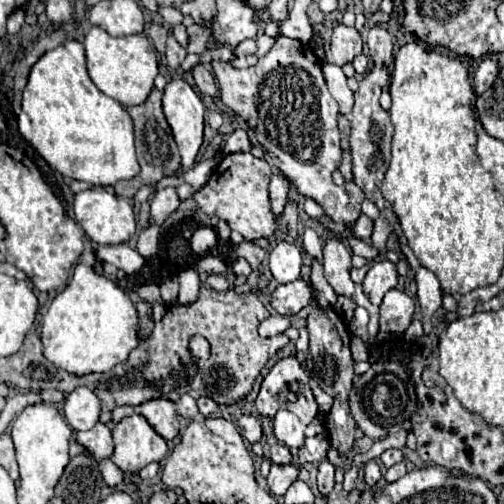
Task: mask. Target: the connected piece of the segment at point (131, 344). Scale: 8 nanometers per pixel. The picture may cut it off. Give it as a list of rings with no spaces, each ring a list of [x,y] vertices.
[[[78,263],[74,267],[74,275],[68,283],[68,287],[54,297],[50,303],[44,319],[42,319],[42,347],[44,357],[54,363],[60,369],[66,369],[74,375],[86,375],[86,373],[104,373],[116,367],[118,363],[124,363],[132,349],[138,345],[138,315],[136,307],[130,301],[130,297],[106,275],[100,275],[94,271],[94,267]]]

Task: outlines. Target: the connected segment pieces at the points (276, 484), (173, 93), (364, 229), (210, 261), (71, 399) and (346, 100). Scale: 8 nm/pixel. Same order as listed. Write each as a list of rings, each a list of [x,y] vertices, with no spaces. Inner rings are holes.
[[[272,465],[270,473],[266,477],[270,493],[284,495],[288,491],[288,487],[298,479],[298,471],[300,471],[300,467],[296,467],[296,465]]]
[[[176,77],[166,85],[162,105],[172,135],[180,147],[182,167],[188,169],[194,165],[202,145],[204,103],[184,79]]]
[[[360,215],[358,217],[358,221],[356,221],[356,225],[354,225],[354,237],[358,237],[358,239],[370,239],[370,235],[372,235],[372,231],[374,231],[374,221],[370,219],[370,217],[366,217],[366,215]]]
[[[206,255],[200,261],[196,261],[194,271],[198,271],[198,275],[212,275],[212,273],[222,275],[222,273],[226,273],[226,263],[222,259],[218,259],[218,257]]]
[[[76,387],[64,403],[64,417],[74,431],[88,431],[100,419],[102,403],[88,387]]]
[[[324,65],[322,71],[324,71],[324,79],[326,79],[326,85],[328,85],[332,97],[340,105],[340,113],[348,115],[354,107],[354,97],[352,97],[352,91],[350,91],[348,83],[346,83],[344,71],[338,65]]]

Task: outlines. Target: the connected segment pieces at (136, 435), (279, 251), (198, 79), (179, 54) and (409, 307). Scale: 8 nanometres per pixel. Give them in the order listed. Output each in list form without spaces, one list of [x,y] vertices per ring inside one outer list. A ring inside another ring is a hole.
[[[142,415],[124,417],[114,429],[116,449],[112,453],[112,461],[124,473],[138,473],[148,463],[160,463],[166,453],[166,441],[150,427],[150,423]]]
[[[280,241],[270,253],[270,273],[278,283],[290,283],[294,279],[300,279],[302,263],[302,251],[288,241]]]
[[[196,63],[196,65],[192,67],[192,75],[194,75],[196,87],[198,87],[204,95],[212,95],[212,97],[216,95],[218,87],[216,87],[216,81],[214,81],[214,77],[212,77],[212,73],[210,73],[208,67],[204,67],[202,63]]]
[[[170,35],[170,37],[168,37],[168,49],[166,49],[168,67],[170,67],[172,71],[176,71],[176,69],[180,67],[180,63],[184,61],[184,57],[186,57],[186,49],[182,49],[182,47],[178,45],[178,41]]]
[[[390,289],[380,305],[380,329],[388,333],[404,333],[412,323],[414,299],[402,289]]]

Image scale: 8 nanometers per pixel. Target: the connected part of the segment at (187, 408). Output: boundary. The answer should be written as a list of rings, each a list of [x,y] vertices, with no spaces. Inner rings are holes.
[[[182,395],[182,399],[176,401],[176,411],[180,417],[184,419],[192,419],[198,415],[198,407],[196,407],[196,401],[190,397],[190,395]]]

